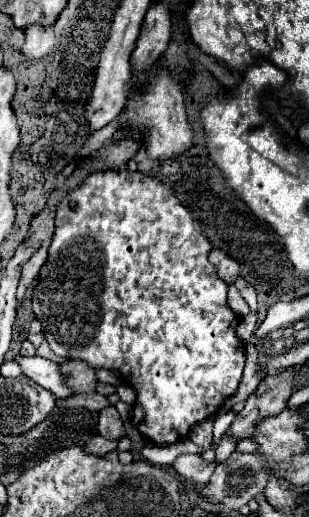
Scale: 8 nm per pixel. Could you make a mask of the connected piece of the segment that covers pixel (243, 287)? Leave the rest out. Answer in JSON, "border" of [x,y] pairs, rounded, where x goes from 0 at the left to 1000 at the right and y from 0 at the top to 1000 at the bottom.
{"border":[[[770,538],[770,542],[764,542],[764,557],[770,557],[770,565],[783,569],[783,576],[803,584],[809,600],[828,603],[828,561],[822,561],[790,538]]]}

